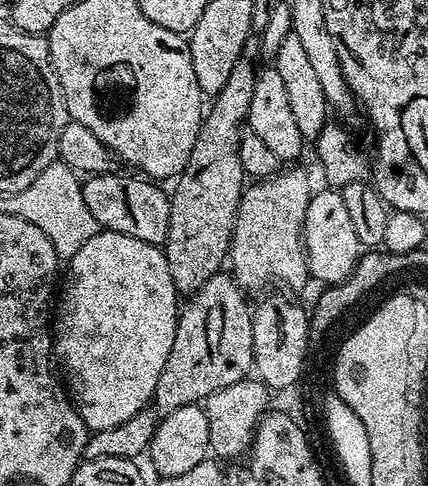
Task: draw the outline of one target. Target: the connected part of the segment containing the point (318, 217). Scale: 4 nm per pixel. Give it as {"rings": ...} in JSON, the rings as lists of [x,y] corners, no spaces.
{"rings":[[[336,189],[318,190],[311,196],[305,213],[303,226],[304,253],[308,257],[308,273],[313,280],[321,279],[321,284],[331,285],[342,282],[356,267],[362,254],[362,244],[358,241],[358,233],[354,233],[354,221],[350,221],[350,209],[346,209],[343,194]]]}

